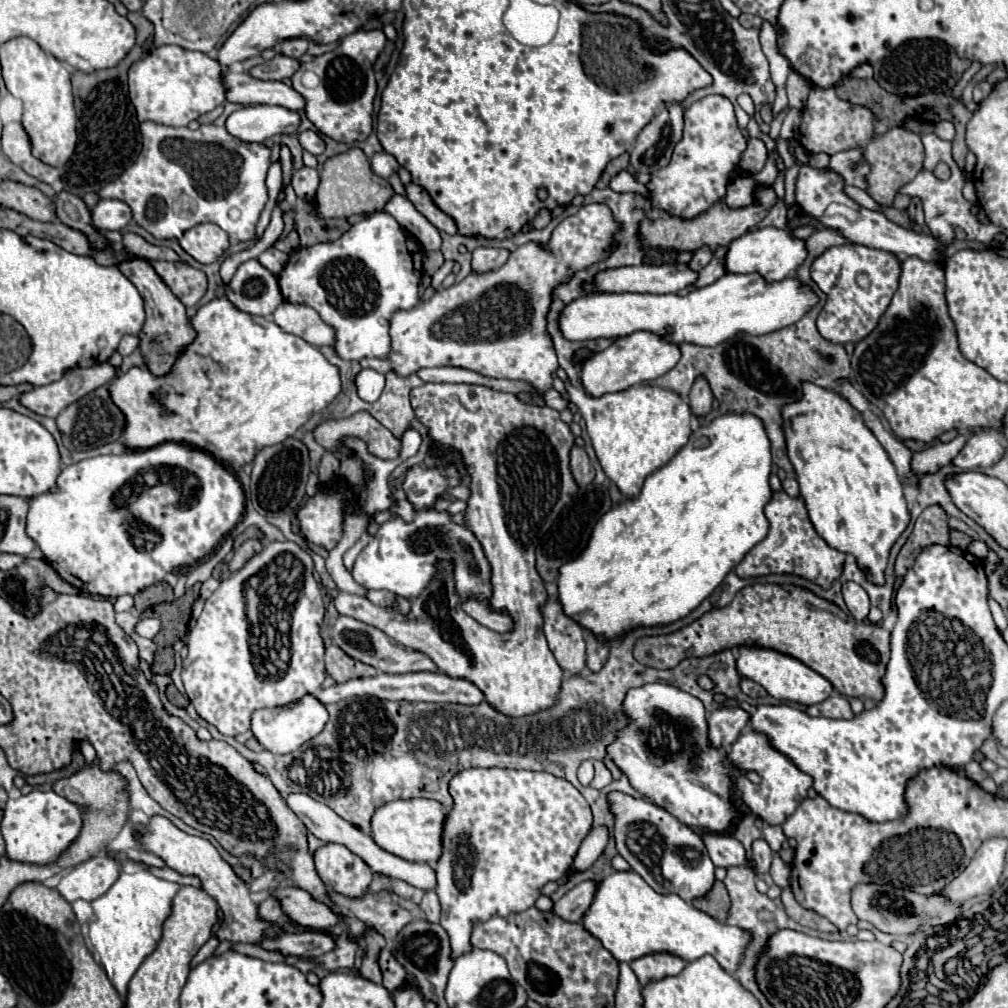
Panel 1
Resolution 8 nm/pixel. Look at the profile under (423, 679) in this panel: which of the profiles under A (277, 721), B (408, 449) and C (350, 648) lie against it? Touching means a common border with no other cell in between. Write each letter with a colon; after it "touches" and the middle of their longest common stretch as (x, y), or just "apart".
A: touches (319, 701)
B: apart
C: touches (408, 672)

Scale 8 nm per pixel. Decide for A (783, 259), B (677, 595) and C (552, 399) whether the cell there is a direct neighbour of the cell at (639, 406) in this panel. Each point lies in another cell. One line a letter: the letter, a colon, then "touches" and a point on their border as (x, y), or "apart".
A: apart
B: touches (660, 467)
C: touches (574, 404)

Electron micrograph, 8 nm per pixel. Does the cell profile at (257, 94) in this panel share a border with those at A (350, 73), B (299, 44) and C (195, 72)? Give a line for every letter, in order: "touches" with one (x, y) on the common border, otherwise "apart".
A: touches (301, 95)
B: apart
C: touches (226, 90)

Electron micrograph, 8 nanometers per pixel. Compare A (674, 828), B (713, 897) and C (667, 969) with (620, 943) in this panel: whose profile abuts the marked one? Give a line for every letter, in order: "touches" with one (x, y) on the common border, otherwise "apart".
A: touches (658, 891)
B: touches (708, 913)
C: touches (660, 952)

